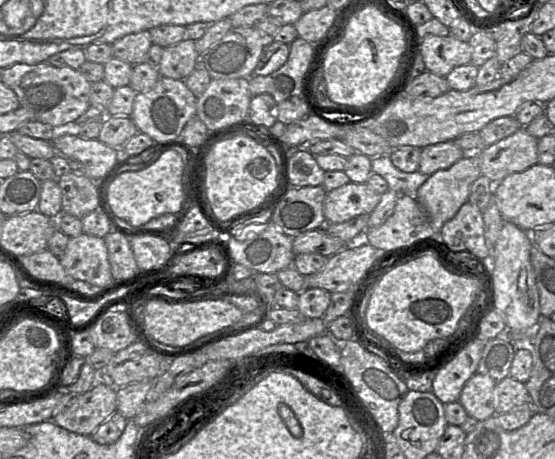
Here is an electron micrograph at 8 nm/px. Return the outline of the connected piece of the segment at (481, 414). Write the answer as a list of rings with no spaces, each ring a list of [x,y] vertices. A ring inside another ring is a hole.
[[[476,372],[463,386],[460,404],[469,417],[484,421],[496,415],[495,387],[497,382],[488,375]]]

